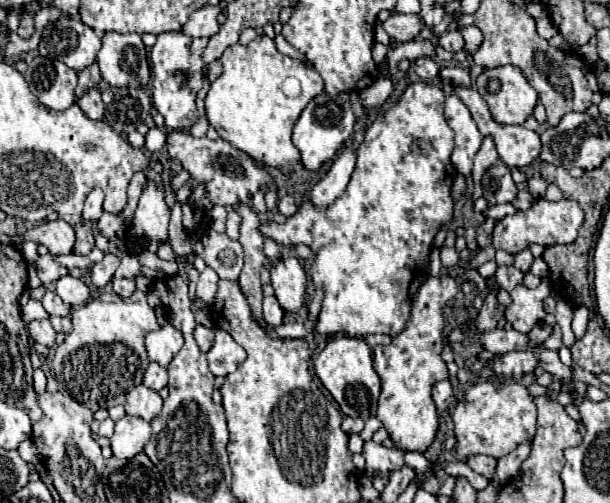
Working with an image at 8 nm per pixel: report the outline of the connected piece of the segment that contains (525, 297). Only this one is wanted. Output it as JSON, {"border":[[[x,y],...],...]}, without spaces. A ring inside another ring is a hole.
{"border":[[[549,277],[545,283],[541,283],[537,289],[529,289],[525,285],[517,285],[511,291],[513,303],[505,307],[503,315],[505,319],[521,333],[529,333],[533,325],[537,325],[541,319],[545,319],[545,309],[543,301],[551,293],[551,281]]]}

